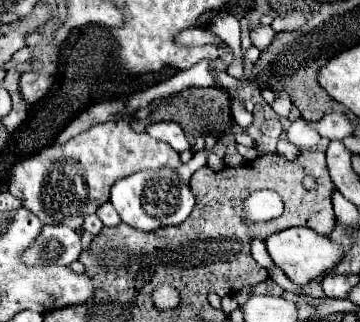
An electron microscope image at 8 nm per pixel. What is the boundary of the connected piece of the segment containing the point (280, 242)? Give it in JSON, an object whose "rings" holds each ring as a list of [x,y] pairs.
{"rings":[[[290,227],[284,231],[272,233],[272,235],[268,235],[268,239],[264,239],[264,243],[266,243],[266,251],[272,257],[272,261],[296,285],[306,285],[308,281],[312,281],[320,273],[332,269],[338,261],[344,259],[344,247],[340,243],[334,243],[330,237],[318,235],[316,231],[312,231],[308,227]]]}

